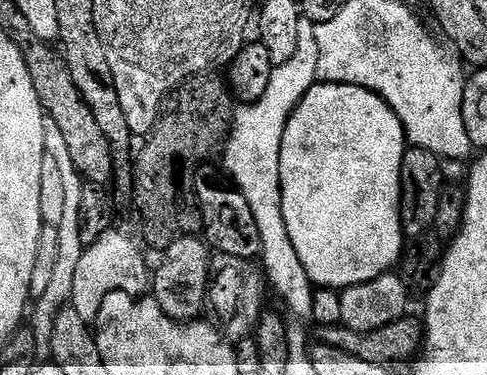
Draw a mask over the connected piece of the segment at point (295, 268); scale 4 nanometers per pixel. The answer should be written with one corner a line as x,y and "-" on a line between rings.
300,17
297,28
297,52
290,60
276,66
271,74
269,88
261,100
240,105
235,112
235,121
231,123
231,133
221,151
223,166
231,173
230,181
234,189
245,196
253,216
257,220
257,229
261,232
261,266
266,281
287,301
287,306
299,318
311,318
313,296
316,287
309,280
309,272
301,265
297,248
289,240
289,228
285,228
283,211
283,193
281,192
281,140
285,136
287,121
299,107
300,100
317,85
317,32
316,23

